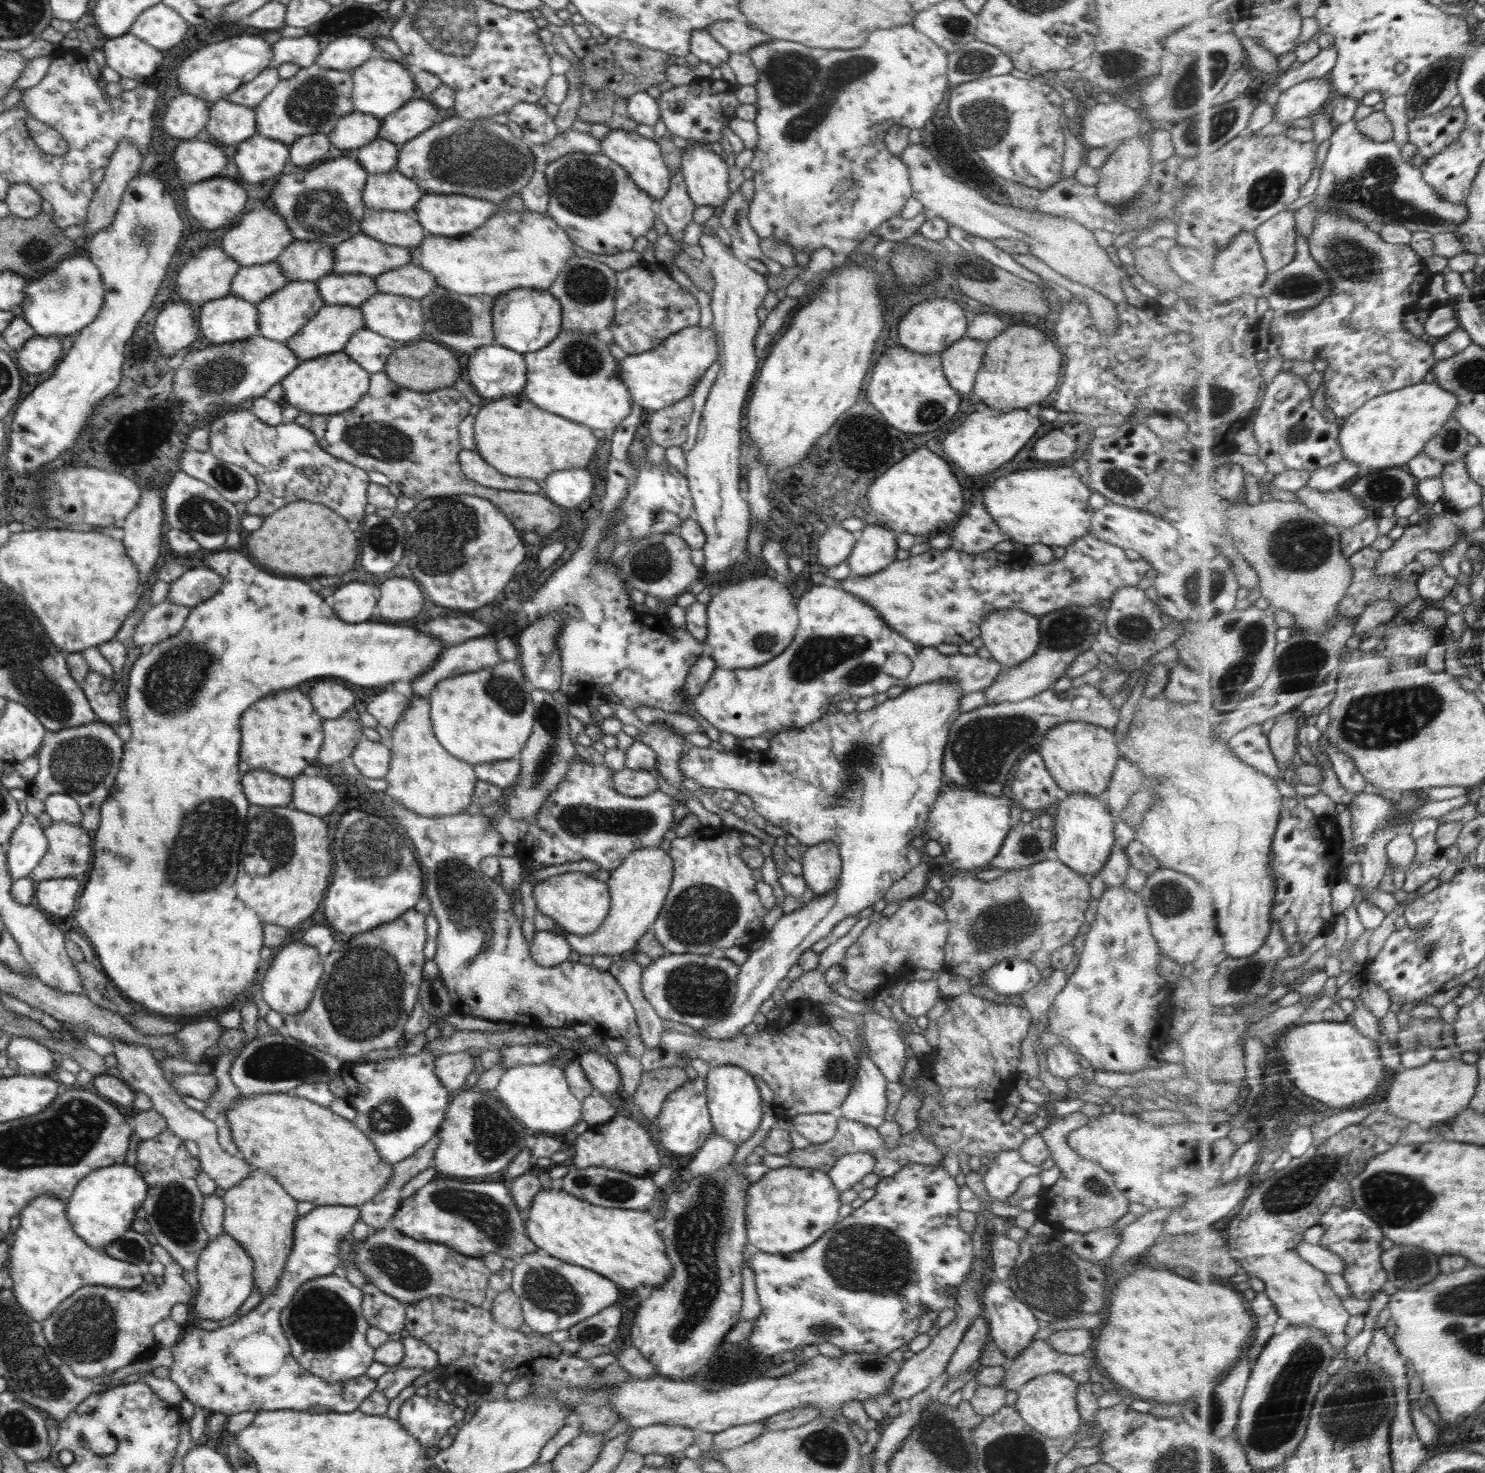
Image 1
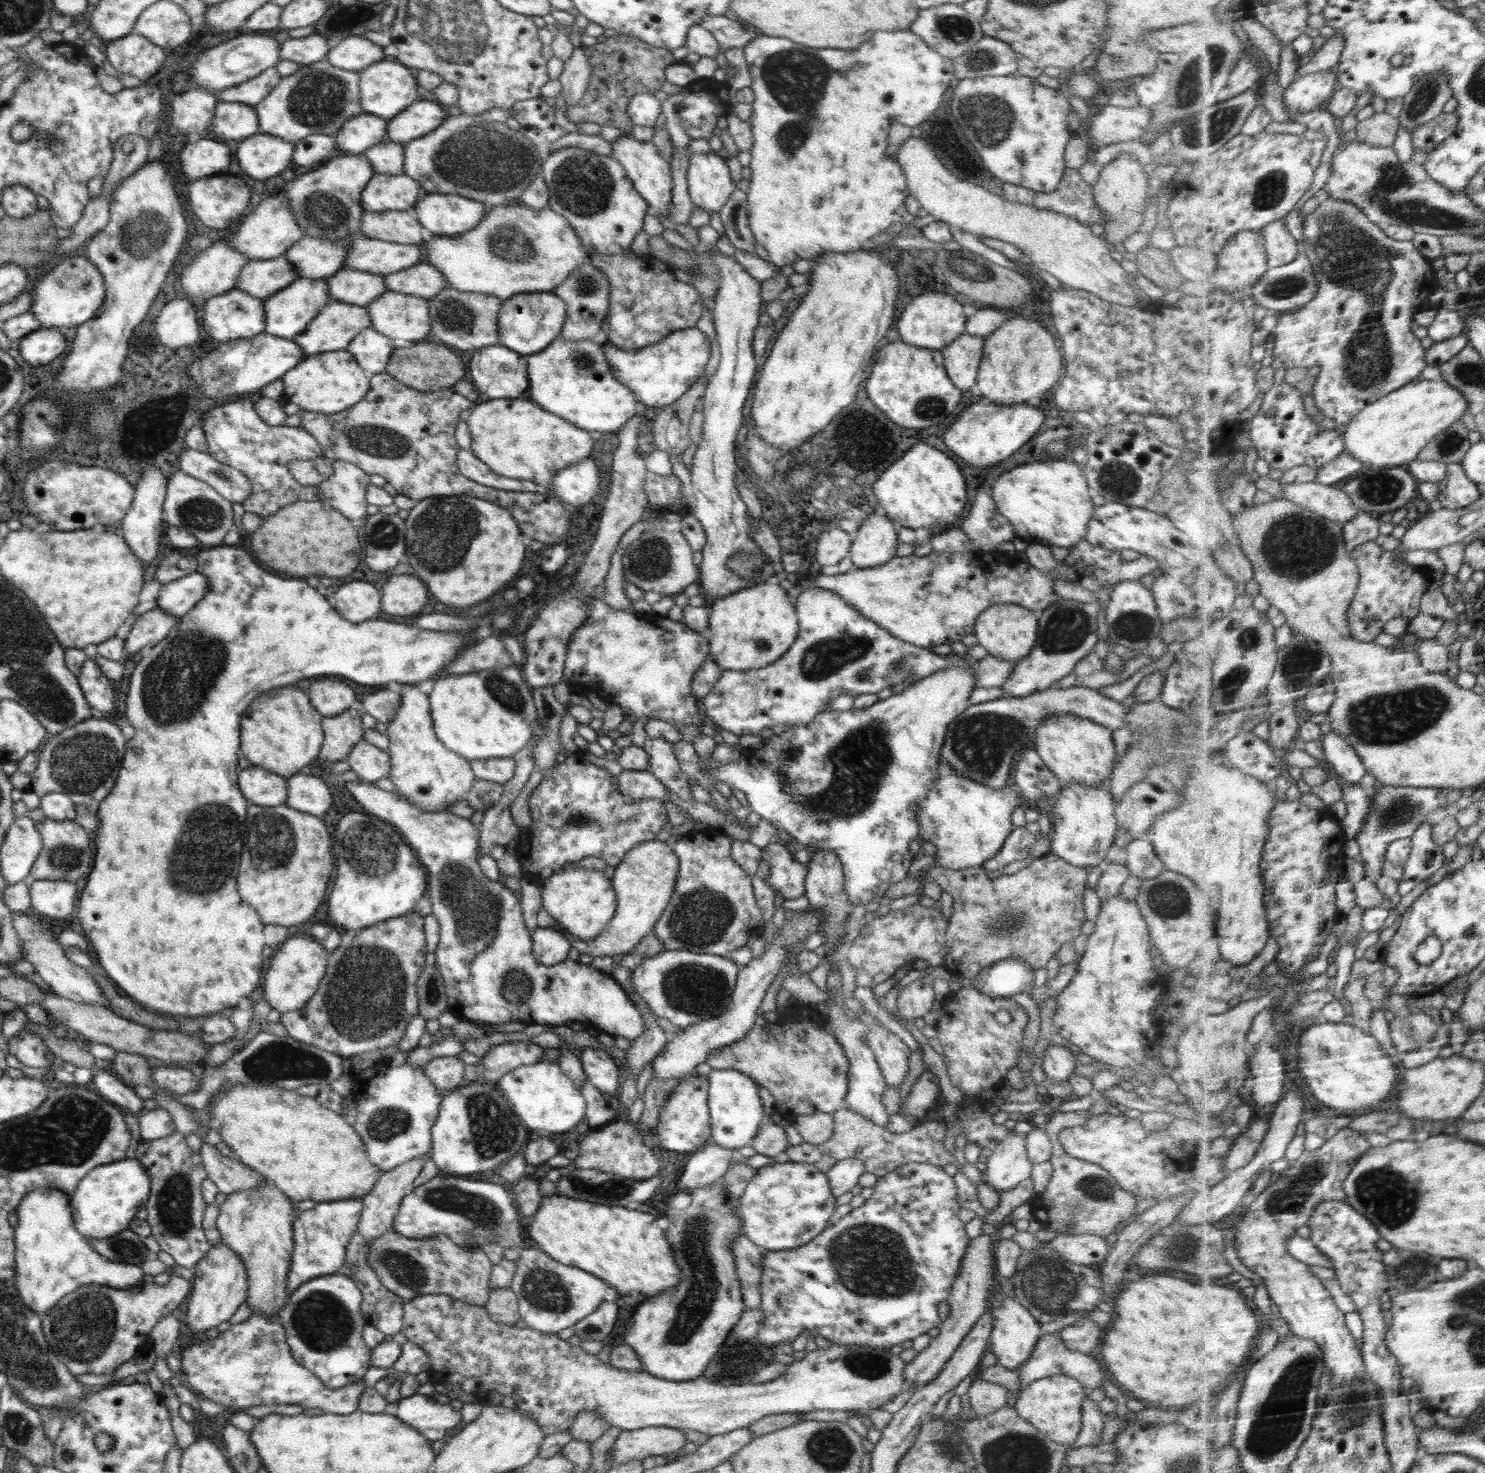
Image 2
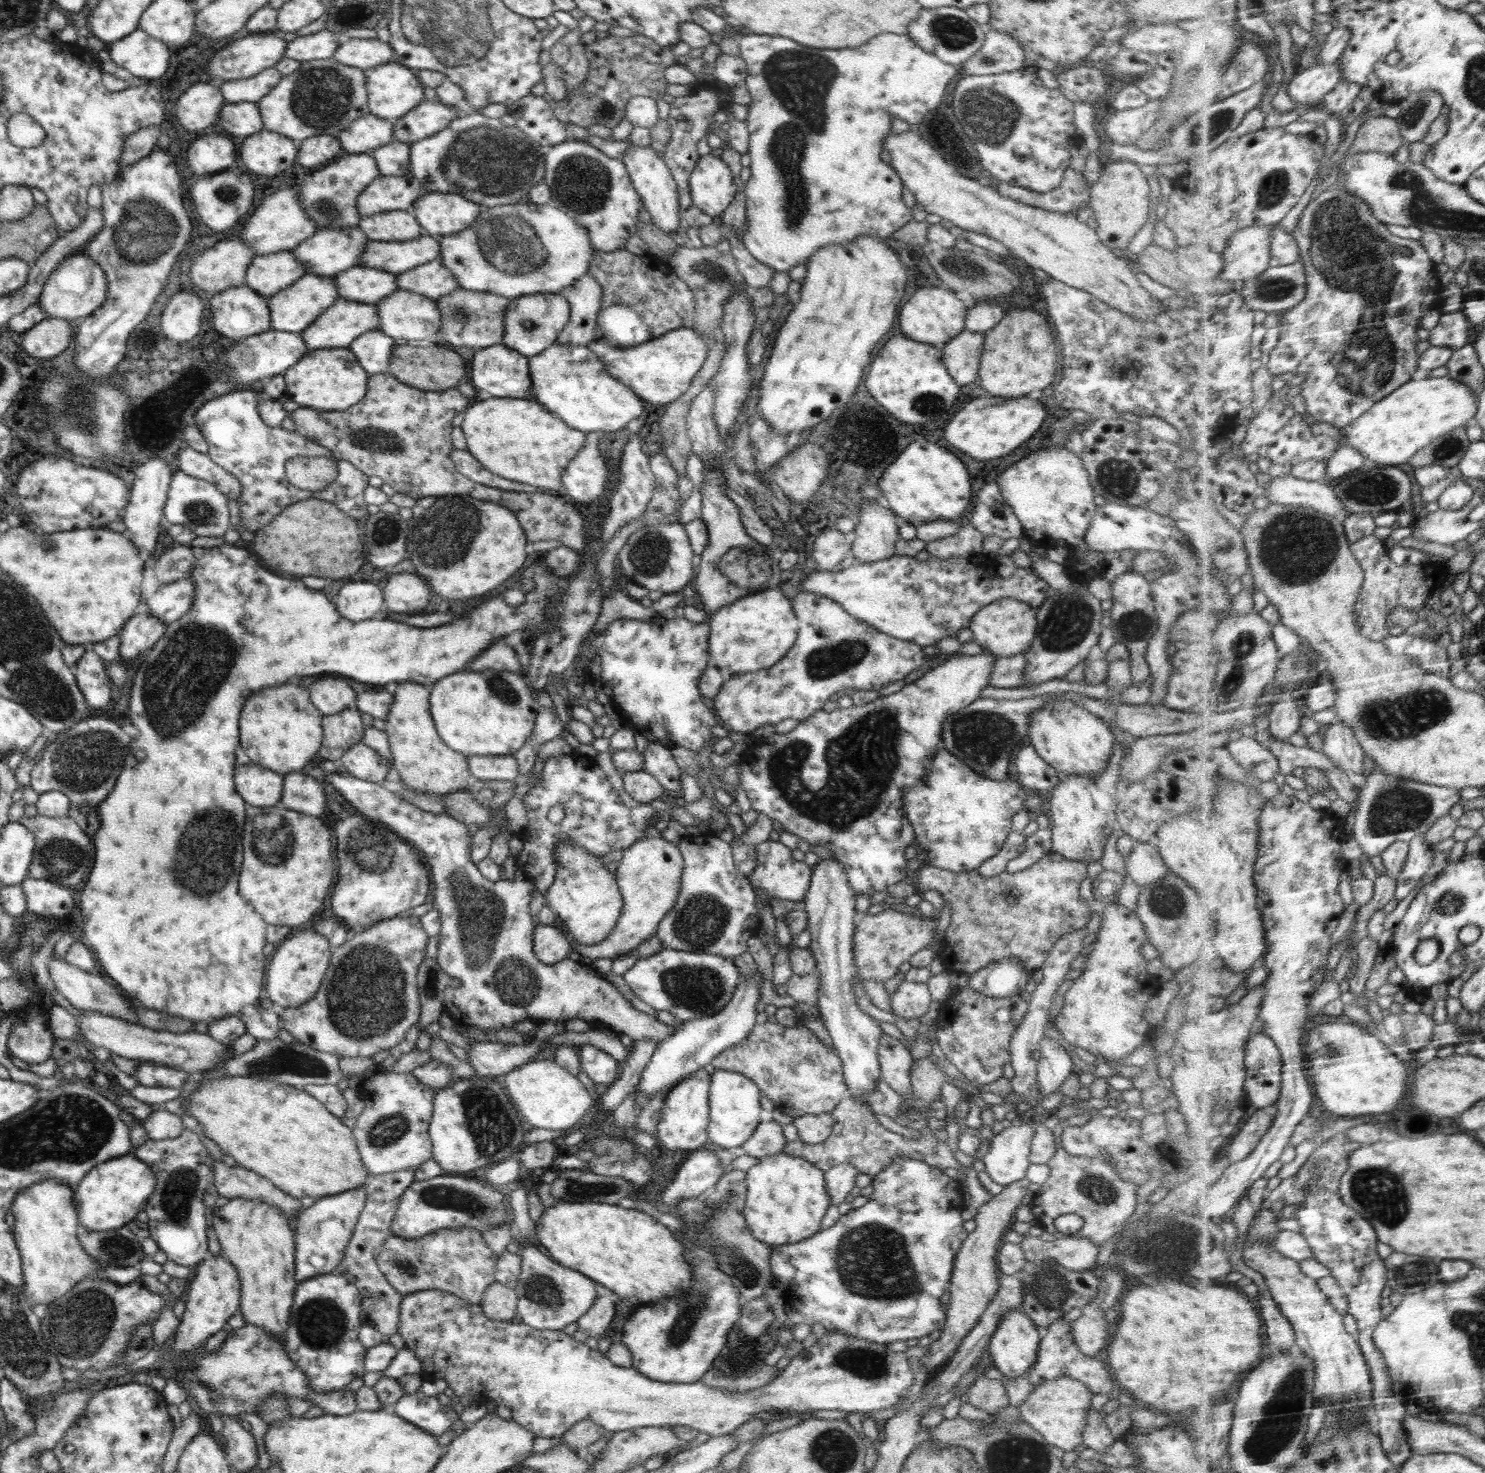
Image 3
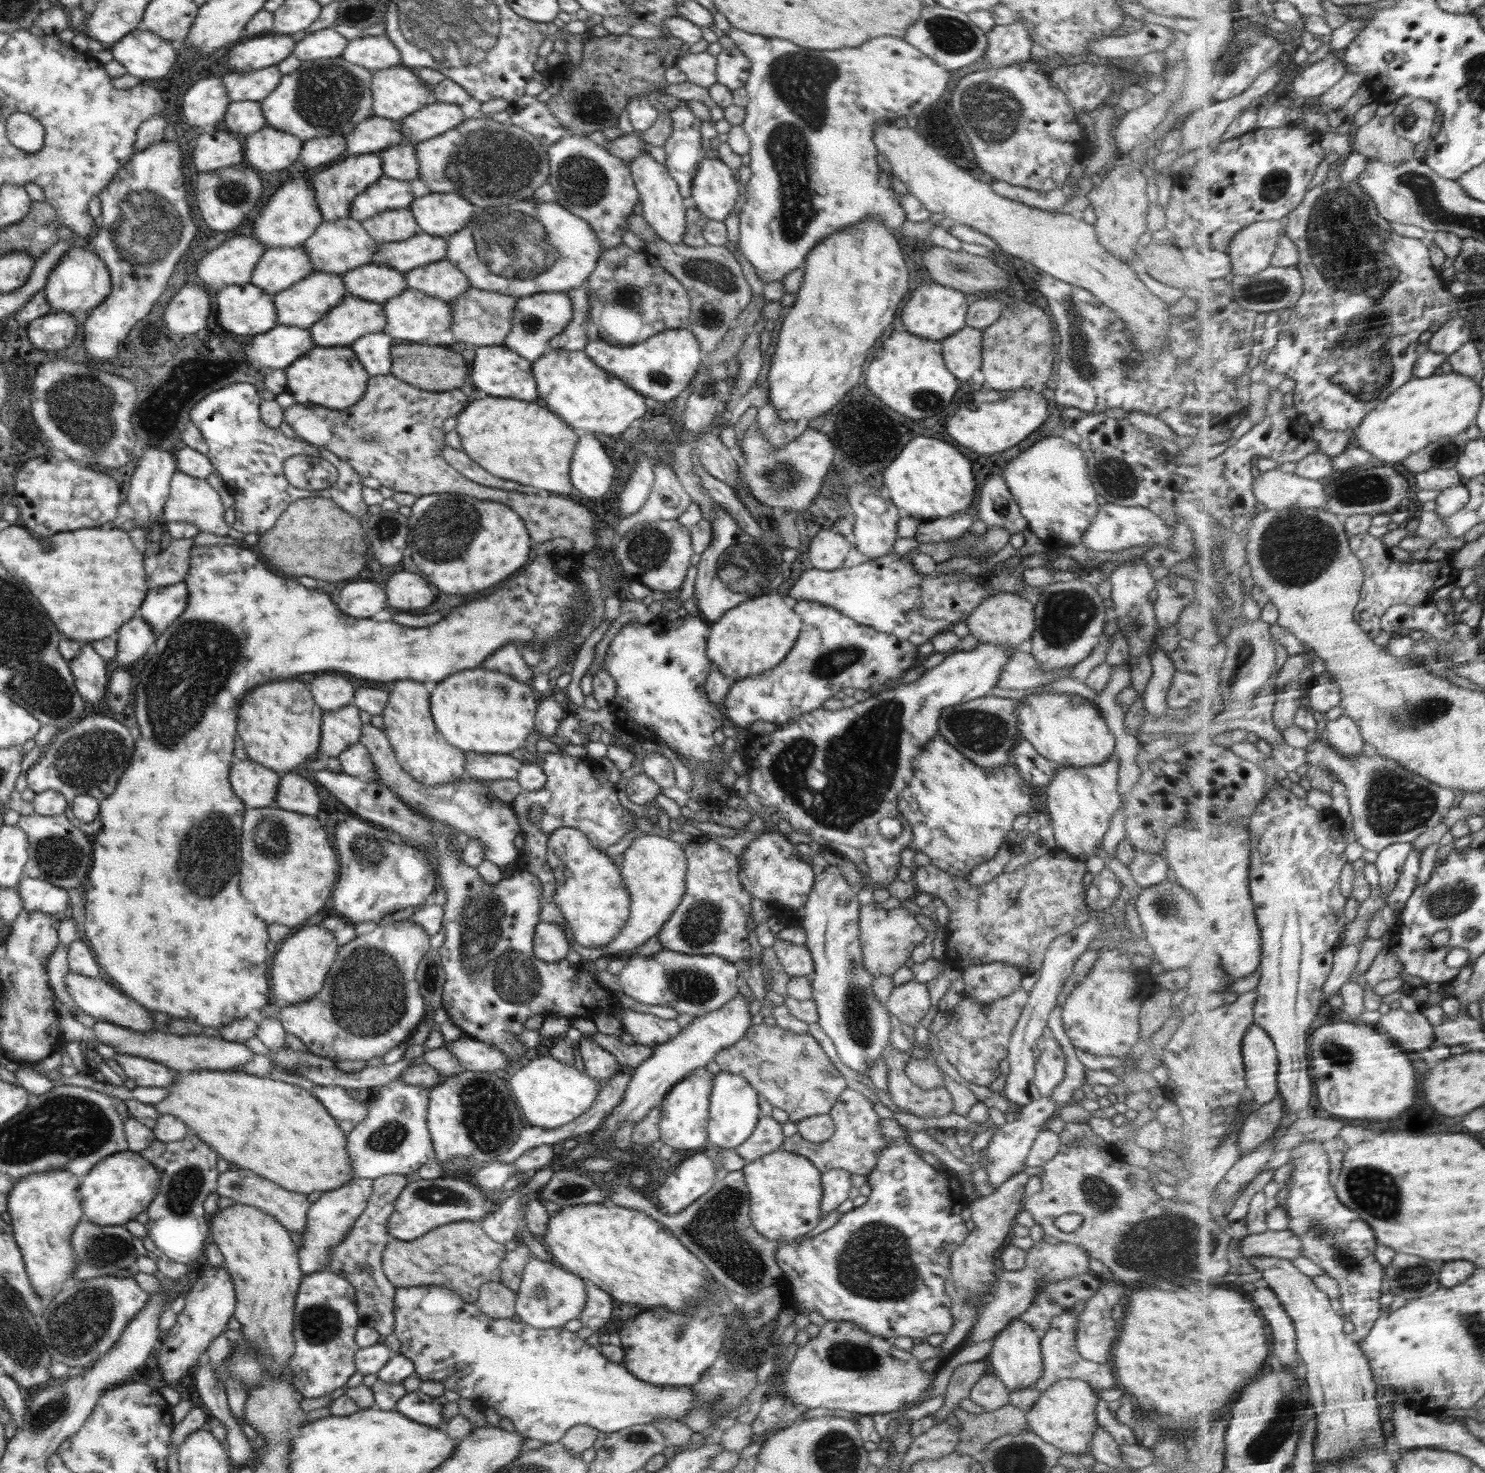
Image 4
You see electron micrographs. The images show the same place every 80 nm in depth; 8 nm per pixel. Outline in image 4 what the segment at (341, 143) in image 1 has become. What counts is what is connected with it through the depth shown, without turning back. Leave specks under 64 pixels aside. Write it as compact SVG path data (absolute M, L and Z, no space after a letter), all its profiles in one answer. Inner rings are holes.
M376 115L359 122L352 132L345 134L349 154L384 152L391 146L405 142L400 122L394 122Z

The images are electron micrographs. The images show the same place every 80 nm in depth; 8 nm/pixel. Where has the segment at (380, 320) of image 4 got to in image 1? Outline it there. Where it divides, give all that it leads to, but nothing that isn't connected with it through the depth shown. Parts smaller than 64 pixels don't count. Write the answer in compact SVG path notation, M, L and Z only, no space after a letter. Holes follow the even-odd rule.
M325 305L302 327L299 334L294 334L294 337L286 342L286 346L296 354L299 362L310 360L323 354L342 351L352 334L364 326L364 317L358 307Z

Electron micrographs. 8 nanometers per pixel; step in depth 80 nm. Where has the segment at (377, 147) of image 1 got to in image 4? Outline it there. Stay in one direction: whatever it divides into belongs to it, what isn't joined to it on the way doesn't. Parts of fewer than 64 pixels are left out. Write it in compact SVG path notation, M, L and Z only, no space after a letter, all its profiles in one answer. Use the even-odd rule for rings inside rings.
M407 141L378 153L381 158L383 174L396 180L419 178L419 164L415 144Z

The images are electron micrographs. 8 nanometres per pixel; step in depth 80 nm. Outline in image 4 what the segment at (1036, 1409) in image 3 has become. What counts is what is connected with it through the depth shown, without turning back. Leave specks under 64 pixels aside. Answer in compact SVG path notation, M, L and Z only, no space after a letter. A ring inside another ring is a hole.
M1066 1378L1058 1381L1041 1392L1034 1406L1026 1412L1029 1428L1044 1442L1064 1453L1088 1454L1088 1446L1091 1446L1093 1434L1097 1431L1095 1408L1098 1399L1095 1391L1082 1380Z

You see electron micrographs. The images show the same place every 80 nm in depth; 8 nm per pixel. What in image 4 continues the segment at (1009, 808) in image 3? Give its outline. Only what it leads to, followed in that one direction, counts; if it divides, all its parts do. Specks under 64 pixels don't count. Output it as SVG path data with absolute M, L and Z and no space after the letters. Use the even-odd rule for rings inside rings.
M936 735L911 762L914 780L910 780L912 776L909 776L906 790L898 796L898 810L912 830L910 848L924 852L934 866L951 873L952 877L967 876L976 865L988 862L998 852L1006 836L1013 831L1012 823L1016 817L1035 813L1032 786L1021 778L1010 761L1000 770L986 772L958 753L942 735Z

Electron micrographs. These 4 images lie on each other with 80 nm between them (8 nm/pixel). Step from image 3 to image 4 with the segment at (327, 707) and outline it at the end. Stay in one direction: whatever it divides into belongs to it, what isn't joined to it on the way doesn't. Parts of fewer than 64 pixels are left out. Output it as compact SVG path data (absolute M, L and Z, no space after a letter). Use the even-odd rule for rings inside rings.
M324 674L312 680L310 692L322 710L331 711L353 705L355 687L338 674Z

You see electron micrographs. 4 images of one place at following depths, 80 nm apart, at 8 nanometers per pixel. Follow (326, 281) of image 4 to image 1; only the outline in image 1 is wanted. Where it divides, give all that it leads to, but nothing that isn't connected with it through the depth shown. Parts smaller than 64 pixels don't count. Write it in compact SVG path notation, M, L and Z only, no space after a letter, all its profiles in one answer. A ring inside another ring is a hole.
M288 282L256 306L258 312L259 335L266 340L286 343L294 334L299 334L302 327L318 310L325 306L314 282Z

